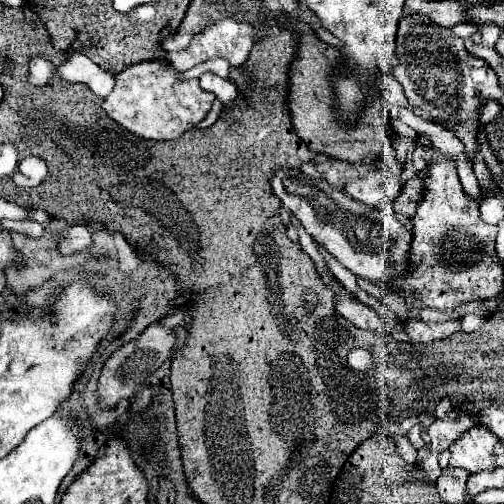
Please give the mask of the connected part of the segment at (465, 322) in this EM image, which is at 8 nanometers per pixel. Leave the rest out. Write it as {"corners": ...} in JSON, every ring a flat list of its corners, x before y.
{"corners":[[464,315,464,317,462,317,462,327,460,327,460,331,472,333,472,331,476,331,484,321,486,321,486,315]]}

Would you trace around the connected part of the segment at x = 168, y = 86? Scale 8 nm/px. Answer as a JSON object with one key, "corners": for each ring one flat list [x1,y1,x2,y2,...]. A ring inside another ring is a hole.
{"corners":[[142,61,130,65,114,76,114,91,102,98,102,107,110,119,138,137,166,141,178,139,184,131,192,129,212,109,214,95,198,87,198,79,178,81,176,69,170,63]]}

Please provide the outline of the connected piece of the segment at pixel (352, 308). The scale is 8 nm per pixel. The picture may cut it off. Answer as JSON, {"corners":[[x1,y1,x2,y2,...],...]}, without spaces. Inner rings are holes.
{"corners":[[330,287,336,295,336,311,340,315,344,315,346,319,350,319,352,325,356,325,358,329,366,329,366,331,378,331,382,327,382,321,378,317,378,313,374,309,370,309,368,305,360,303,360,301,352,301,348,297,344,297,338,287]]}

